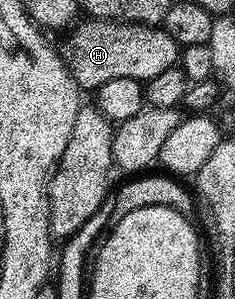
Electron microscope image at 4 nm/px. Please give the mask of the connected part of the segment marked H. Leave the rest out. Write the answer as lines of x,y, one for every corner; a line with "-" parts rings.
86,18
78,22
65,37
65,44
60,44
59,54
78,88
86,92
89,90
89,93
107,85
107,81
115,81
115,77
142,81
154,79
163,73
163,69
171,69
179,63
177,42
160,26
143,27
138,23
112,23
106,19

